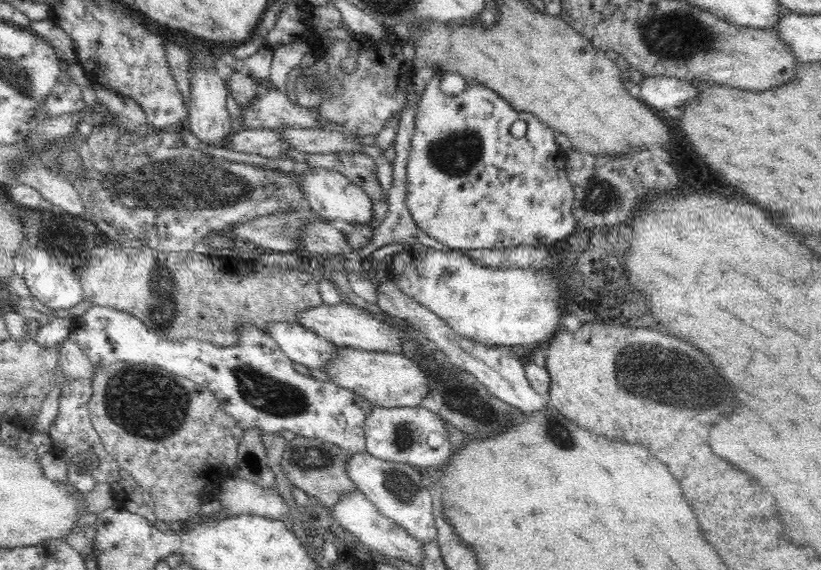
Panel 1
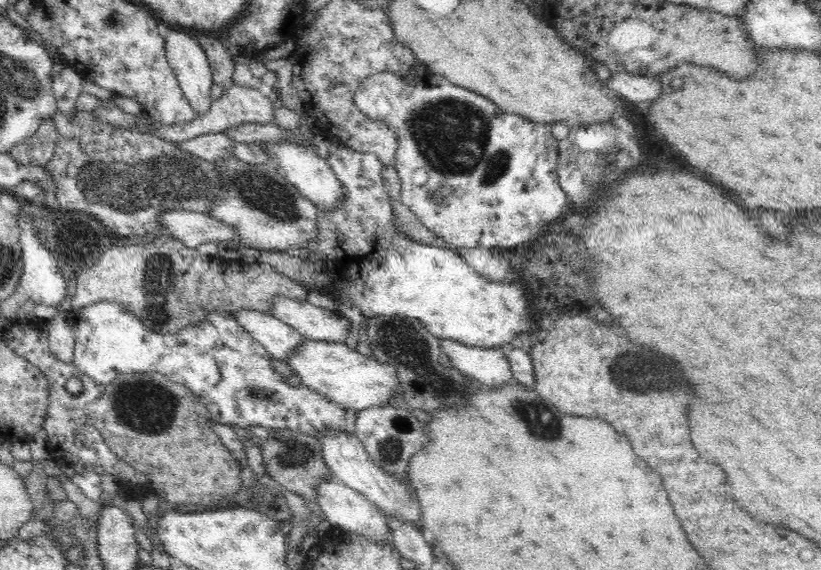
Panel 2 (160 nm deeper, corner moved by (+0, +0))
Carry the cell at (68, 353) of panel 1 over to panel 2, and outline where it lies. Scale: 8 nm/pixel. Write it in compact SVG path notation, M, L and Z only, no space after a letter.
M60 306L56 311L56 316L48 322L49 349L58 360L72 363L75 339L67 319L67 307Z

